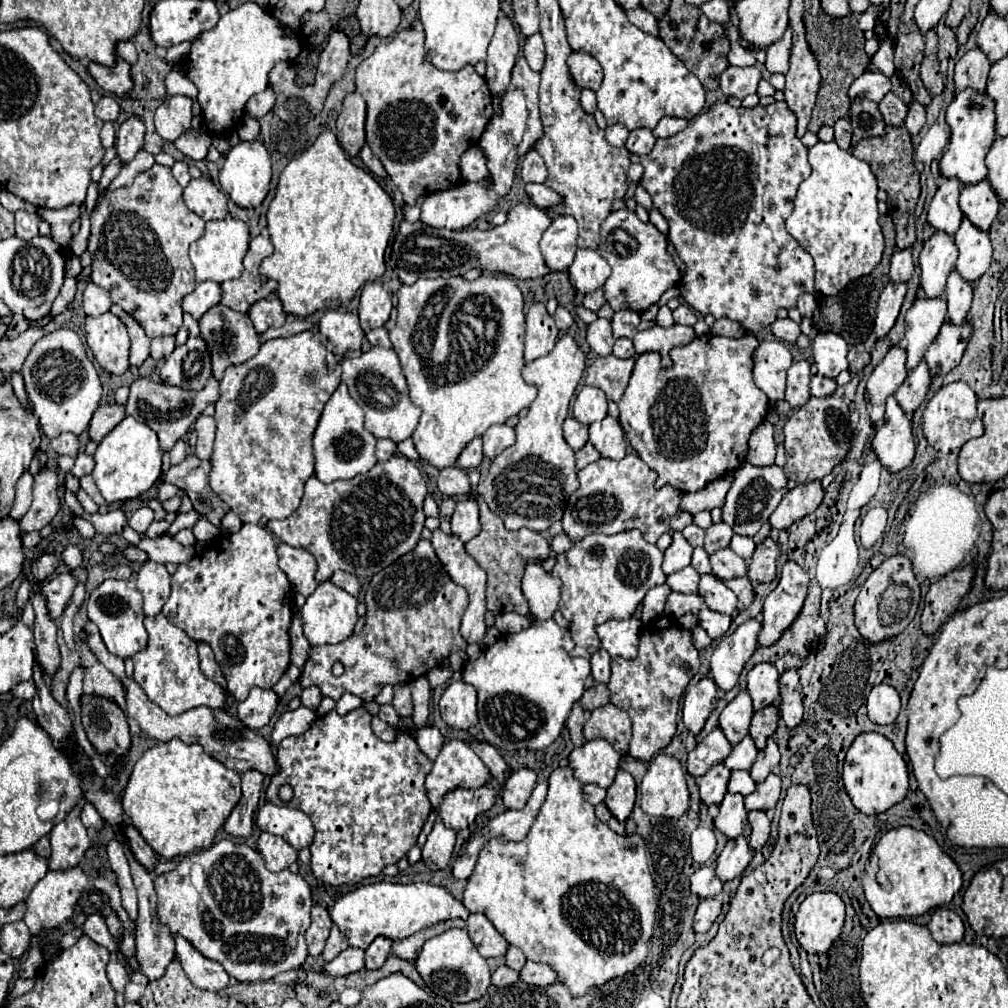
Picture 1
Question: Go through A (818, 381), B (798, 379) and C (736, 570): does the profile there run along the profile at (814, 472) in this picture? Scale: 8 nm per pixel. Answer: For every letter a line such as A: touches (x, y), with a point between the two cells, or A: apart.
A: touches (822, 397)
B: touches (802, 404)
C: apart

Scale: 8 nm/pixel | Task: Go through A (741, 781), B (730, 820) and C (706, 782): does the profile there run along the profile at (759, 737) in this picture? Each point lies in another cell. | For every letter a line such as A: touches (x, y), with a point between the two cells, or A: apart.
A: apart
B: apart
C: apart

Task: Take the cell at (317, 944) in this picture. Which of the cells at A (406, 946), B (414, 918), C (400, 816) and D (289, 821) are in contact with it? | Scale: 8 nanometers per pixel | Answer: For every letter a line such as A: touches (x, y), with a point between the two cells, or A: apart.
A: apart
B: touches (330, 917)
C: apart
D: apart

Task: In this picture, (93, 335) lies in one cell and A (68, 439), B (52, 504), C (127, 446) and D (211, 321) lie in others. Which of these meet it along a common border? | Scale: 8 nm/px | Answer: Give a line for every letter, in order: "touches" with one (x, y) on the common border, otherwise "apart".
A: apart
B: apart
C: apart
D: apart

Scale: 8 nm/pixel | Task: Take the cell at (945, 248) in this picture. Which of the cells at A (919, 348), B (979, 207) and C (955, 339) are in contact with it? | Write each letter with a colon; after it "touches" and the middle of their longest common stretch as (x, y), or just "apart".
A: touches (931, 297)
B: apart
C: apart

